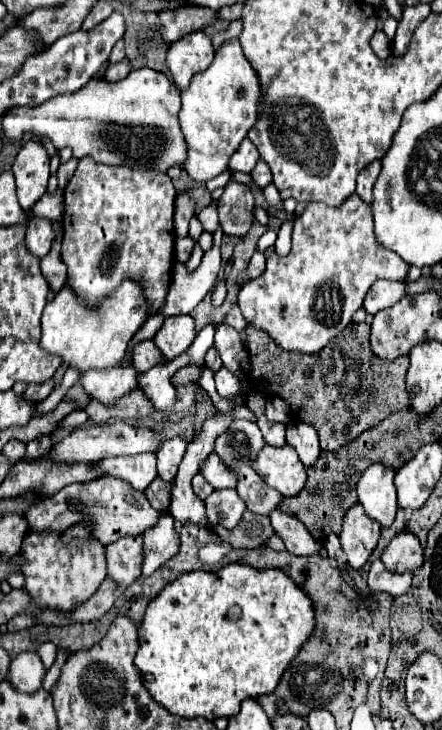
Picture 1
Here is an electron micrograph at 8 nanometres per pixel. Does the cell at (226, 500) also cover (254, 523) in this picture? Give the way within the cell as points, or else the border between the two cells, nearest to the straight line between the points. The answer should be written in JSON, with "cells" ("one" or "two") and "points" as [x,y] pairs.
{"cells":"two","points":[[209,525],[219,525],[226,529],[233,529],[239,525],[246,509]]}

